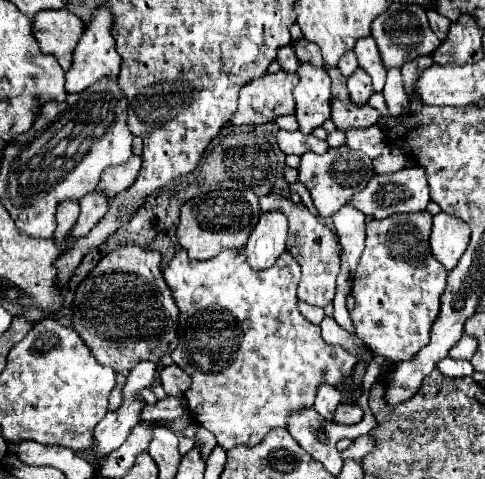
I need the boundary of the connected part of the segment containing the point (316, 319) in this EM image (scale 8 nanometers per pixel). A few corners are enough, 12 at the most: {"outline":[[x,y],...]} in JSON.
{"outline":[[299,302],[299,310],[309,322],[321,324],[323,308]]}

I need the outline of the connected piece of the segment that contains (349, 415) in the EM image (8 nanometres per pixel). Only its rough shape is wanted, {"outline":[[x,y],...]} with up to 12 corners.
{"outline":[[339,404],[337,424],[357,424],[363,410],[353,404]]}

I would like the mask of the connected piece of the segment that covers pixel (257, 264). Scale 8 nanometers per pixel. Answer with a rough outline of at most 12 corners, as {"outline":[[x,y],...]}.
{"outline":[[263,212],[245,250],[265,270],[285,250],[287,218]]}

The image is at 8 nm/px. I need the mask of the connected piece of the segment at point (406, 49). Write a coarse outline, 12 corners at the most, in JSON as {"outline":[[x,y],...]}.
{"outline":[[391,4],[373,20],[387,68],[441,44],[425,6]]}

